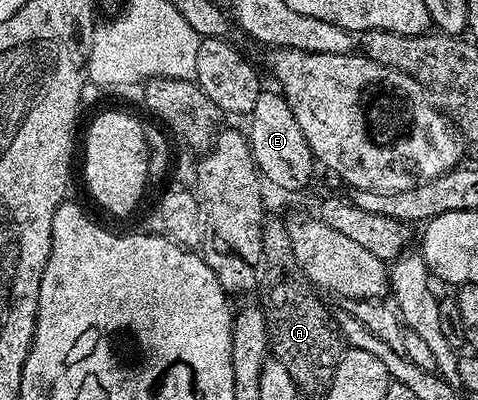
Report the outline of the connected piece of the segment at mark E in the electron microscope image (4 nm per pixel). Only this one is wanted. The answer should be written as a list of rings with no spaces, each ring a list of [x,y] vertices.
[[[276,90],[273,92],[261,91],[258,102],[254,102],[254,110],[250,114],[251,120],[252,125],[246,128],[246,135],[261,177],[267,183],[269,180],[274,187],[281,188],[284,192],[302,191],[312,176],[314,157],[302,134],[302,126],[298,126],[283,95]]]

